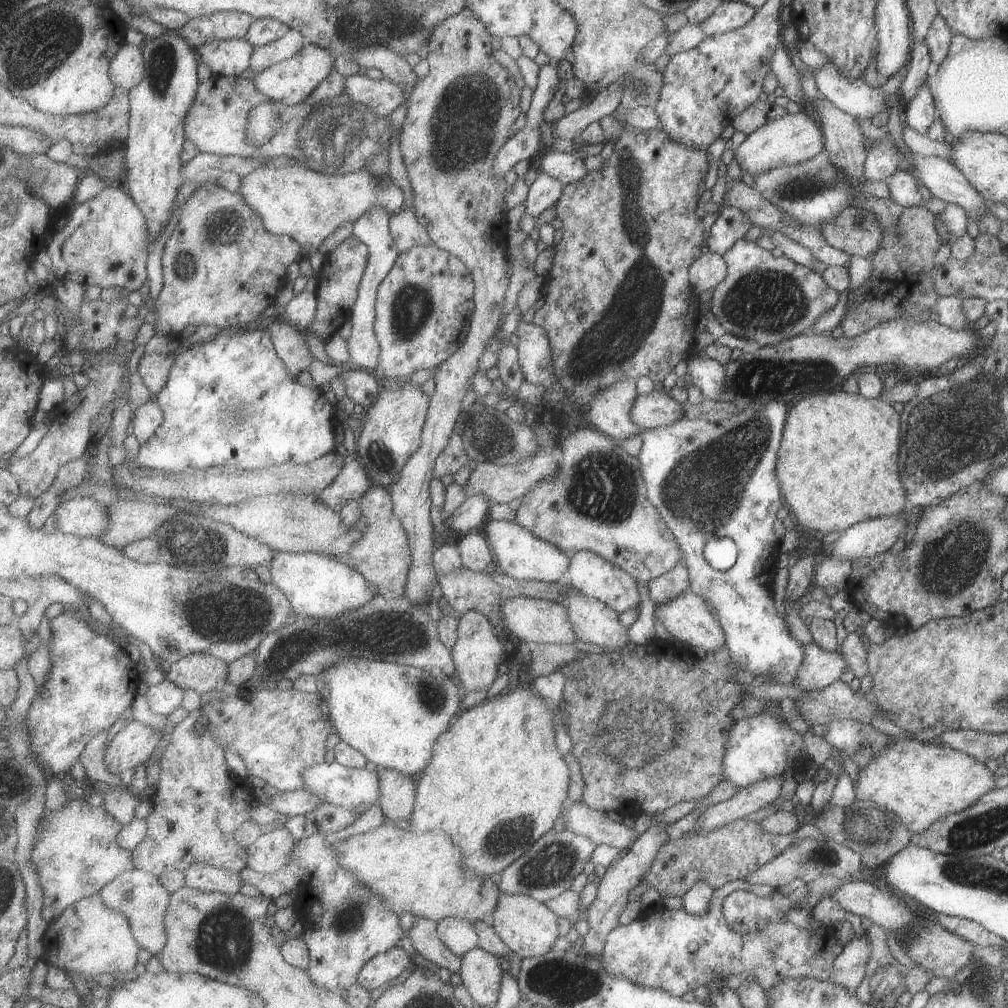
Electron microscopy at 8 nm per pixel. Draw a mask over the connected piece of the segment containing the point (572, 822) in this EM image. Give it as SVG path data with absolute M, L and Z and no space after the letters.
M583 801L569 803L564 814L566 828L588 836L597 846L605 844L624 851L637 839L635 830L623 822L614 822L607 813L602 810L592 811Z

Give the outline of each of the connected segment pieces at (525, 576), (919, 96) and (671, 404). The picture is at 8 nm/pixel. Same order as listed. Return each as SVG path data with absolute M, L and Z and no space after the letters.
M490 518L483 528L493 546L498 568L516 579L544 583L568 580L573 558L556 544L534 535L533 531L518 522L498 521Z
M929 86L918 88L915 98L903 109L903 123L914 131L927 135L934 120L938 118Z
M655 390L650 394L641 394L631 411L631 418L637 426L654 429L669 426L681 420L685 408L665 390Z

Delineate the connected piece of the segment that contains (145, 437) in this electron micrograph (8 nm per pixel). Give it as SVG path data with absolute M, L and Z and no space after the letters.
M152 398L135 413L135 432L141 446L148 445L150 440L157 435L158 430L165 424L166 418L158 400Z

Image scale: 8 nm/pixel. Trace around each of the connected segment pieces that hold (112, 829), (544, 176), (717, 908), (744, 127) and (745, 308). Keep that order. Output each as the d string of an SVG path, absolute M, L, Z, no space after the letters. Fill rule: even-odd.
M87 797L70 800L60 811L45 812L38 827L32 866L37 869L45 890L43 917L49 925L70 906L101 893L110 882L137 868L135 852L119 842L124 828L104 806L95 808L89 804Z
M542 172L536 183L531 186L527 212L534 217L542 216L546 210L557 206L564 197L567 186L548 172Z
M737 879L714 889L708 911L704 915L692 915L682 909L672 910L662 905L656 906L646 913L642 913L636 920L627 926L619 925L614 928L606 938L606 943L600 958L607 970L613 975L624 975L633 983L642 987L653 987L670 992L674 997L682 997L700 986L708 987L711 983L724 981L729 976L748 974L757 981L762 989L770 991L785 981L791 979L817 979L828 981L833 973L833 963L843 952L840 942L840 933L831 926L824 926L814 920L810 921L807 928L799 928L786 919L780 919L770 928L753 934L738 935L730 929L726 918L723 916L723 901L735 891L747 891L758 897L770 897L775 890L769 885L750 885L744 879ZM824 928L823 933L814 934L813 929Z
M757 99L733 119L732 125L736 131L741 131L748 136L771 121L779 120L787 114L787 108Z
M745 236L739 239L723 255L727 265L727 276L719 286L715 287L711 300L712 314L724 327L726 333L758 343L760 347L777 346L786 340L810 332L810 328L826 312L836 307L840 293L830 288L814 269L808 269L785 257L774 258L770 251L744 238Z

